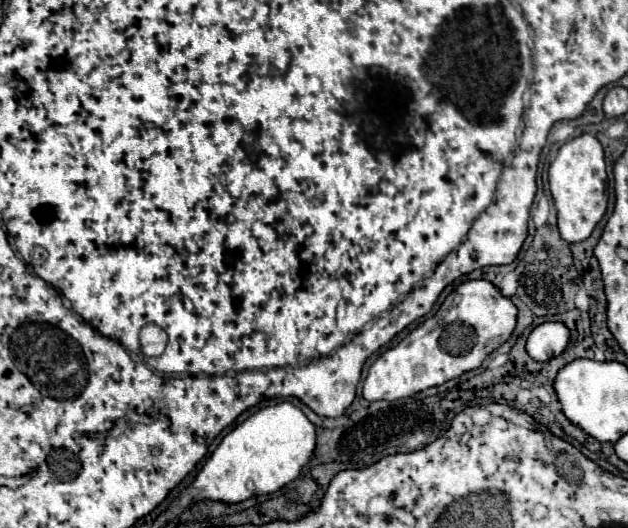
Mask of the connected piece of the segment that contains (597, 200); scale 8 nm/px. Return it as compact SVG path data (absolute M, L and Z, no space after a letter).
M581 133L579 137L567 141L549 167L549 189L557 207L559 233L569 243L585 241L593 227L601 221L607 209L605 193L605 155L599 139L593 133Z

